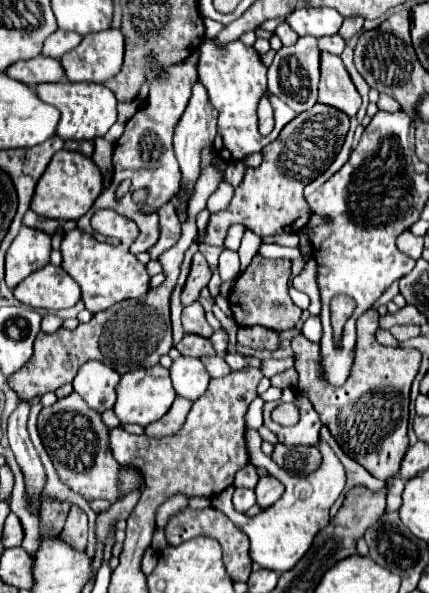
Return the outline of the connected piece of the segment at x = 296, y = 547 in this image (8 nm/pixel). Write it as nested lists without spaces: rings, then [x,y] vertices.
[[[246,429],[246,439],[248,439],[250,463],[256,463],[256,467],[266,467],[266,471],[272,477],[282,481],[284,487],[286,487],[284,495],[272,507],[260,511],[254,517],[246,517],[244,513],[234,511],[232,497],[235,487],[233,485],[216,495],[212,499],[212,505],[222,511],[222,513],[226,513],[232,519],[232,523],[236,527],[240,527],[248,535],[248,539],[250,539],[250,559],[254,563],[258,563],[264,569],[272,569],[276,573],[284,573],[284,571],[292,569],[304,557],[304,553],[310,549],[316,533],[328,525],[328,521],[330,521],[328,511],[334,505],[334,501],[340,497],[340,493],[344,489],[344,483],[346,483],[344,467],[342,467],[340,459],[336,457],[336,453],[330,449],[330,445],[324,439],[320,439],[318,447],[320,447],[320,453],[324,453],[320,469],[314,471],[308,477],[298,477],[296,479],[296,477],[288,475],[284,469],[280,469],[268,455],[262,453],[262,449],[260,449],[262,439],[260,439],[256,429]]]

